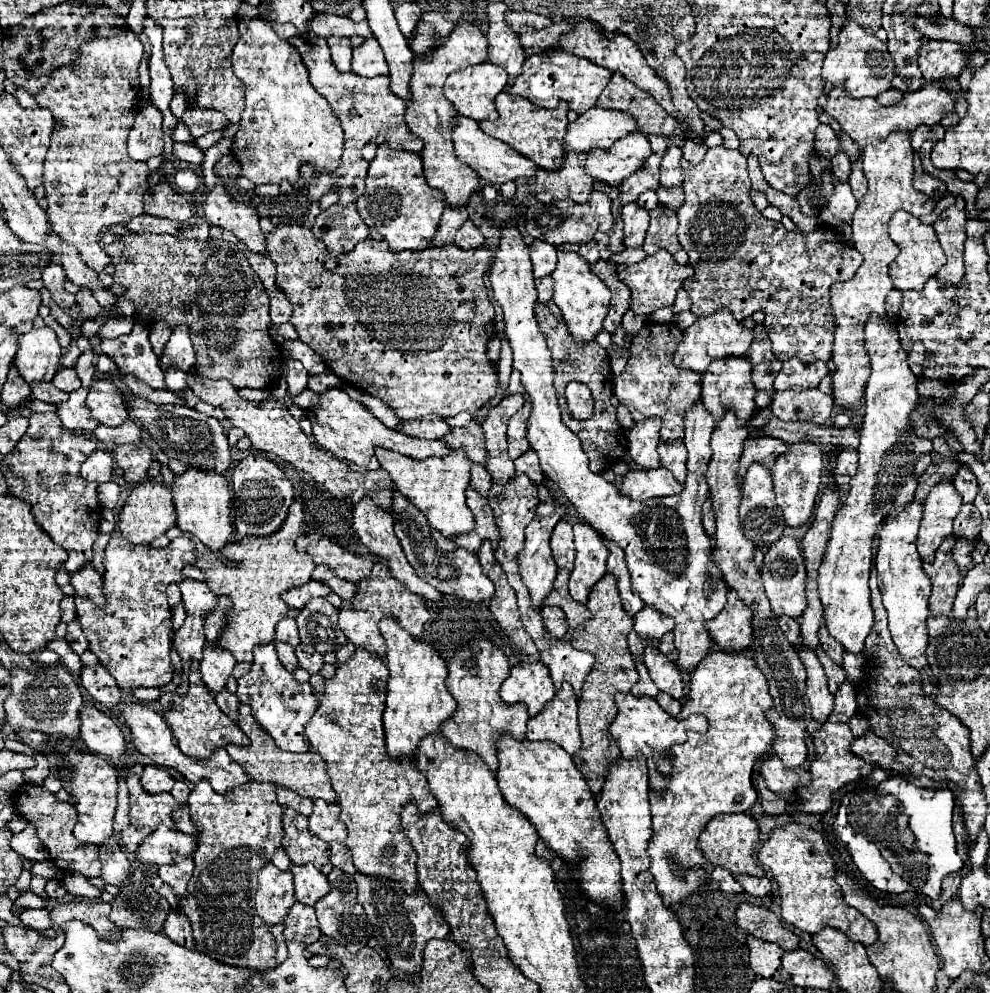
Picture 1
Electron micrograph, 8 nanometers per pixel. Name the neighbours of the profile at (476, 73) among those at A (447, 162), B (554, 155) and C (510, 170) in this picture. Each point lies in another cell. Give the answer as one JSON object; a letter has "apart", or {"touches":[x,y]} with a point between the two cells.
{"A":{"touches":[449,76]},"B":{"touches":[495,109]},"C":{"touches":[468,117]}}

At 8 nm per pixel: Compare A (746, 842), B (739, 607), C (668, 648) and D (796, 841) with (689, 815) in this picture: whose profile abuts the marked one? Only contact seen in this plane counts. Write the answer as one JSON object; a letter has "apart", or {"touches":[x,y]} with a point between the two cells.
{"A":{"touches":[705,826]},"B":{"touches":[731,651]},"C":"apart","D":"apart"}

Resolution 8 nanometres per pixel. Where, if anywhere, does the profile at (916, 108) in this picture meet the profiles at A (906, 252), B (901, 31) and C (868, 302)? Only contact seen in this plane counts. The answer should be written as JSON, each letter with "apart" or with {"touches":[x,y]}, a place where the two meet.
{"A":"apart","B":{"touches":[915,90]},"C":{"touches":[886,137]}}

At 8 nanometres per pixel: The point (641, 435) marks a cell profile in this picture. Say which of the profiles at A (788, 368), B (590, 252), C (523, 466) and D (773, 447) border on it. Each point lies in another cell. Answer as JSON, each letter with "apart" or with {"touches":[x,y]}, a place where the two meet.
{"A":"apart","B":"apart","C":"apart","D":"apart"}

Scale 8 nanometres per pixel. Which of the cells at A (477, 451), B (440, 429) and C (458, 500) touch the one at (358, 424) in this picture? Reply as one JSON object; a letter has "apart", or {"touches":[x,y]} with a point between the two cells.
{"A":{"touches":[445,444]},"B":{"touches":[415,437]},"C":{"touches":[409,455]}}

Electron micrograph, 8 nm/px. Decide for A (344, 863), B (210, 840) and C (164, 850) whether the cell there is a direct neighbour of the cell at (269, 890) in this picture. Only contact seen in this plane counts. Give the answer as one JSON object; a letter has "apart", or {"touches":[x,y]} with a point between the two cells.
{"A":"apart","B":{"touches":[254,897]},"C":"apart"}

